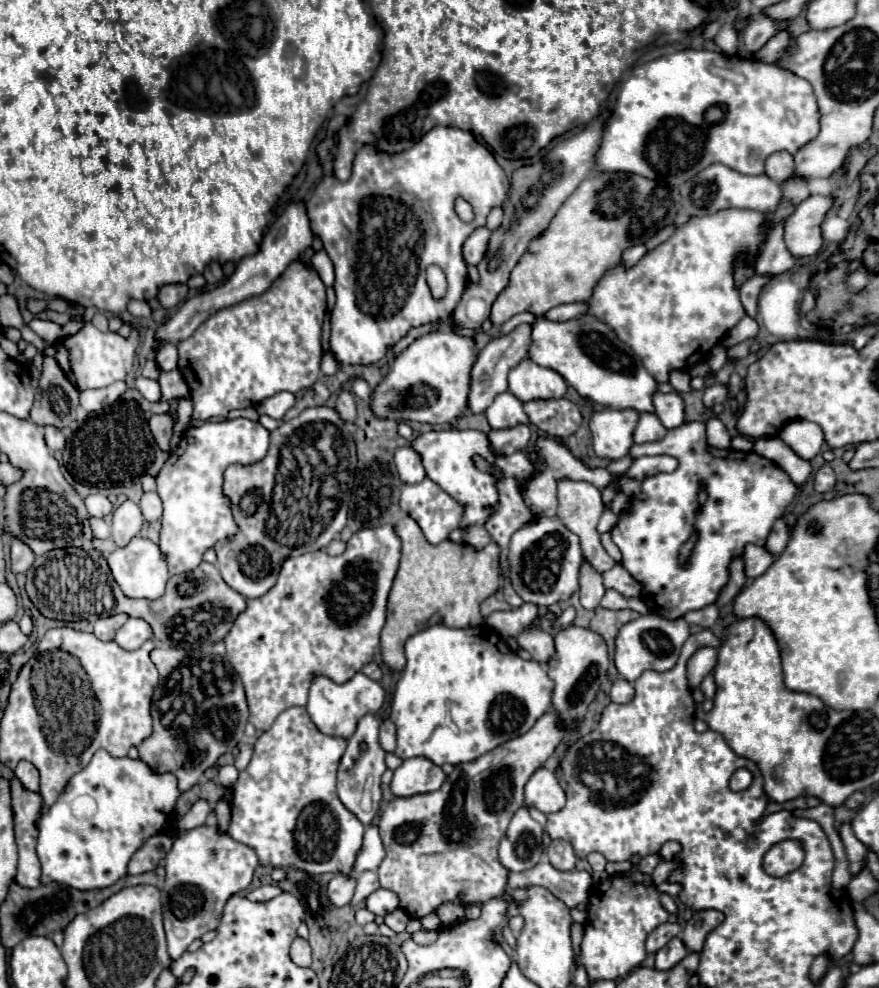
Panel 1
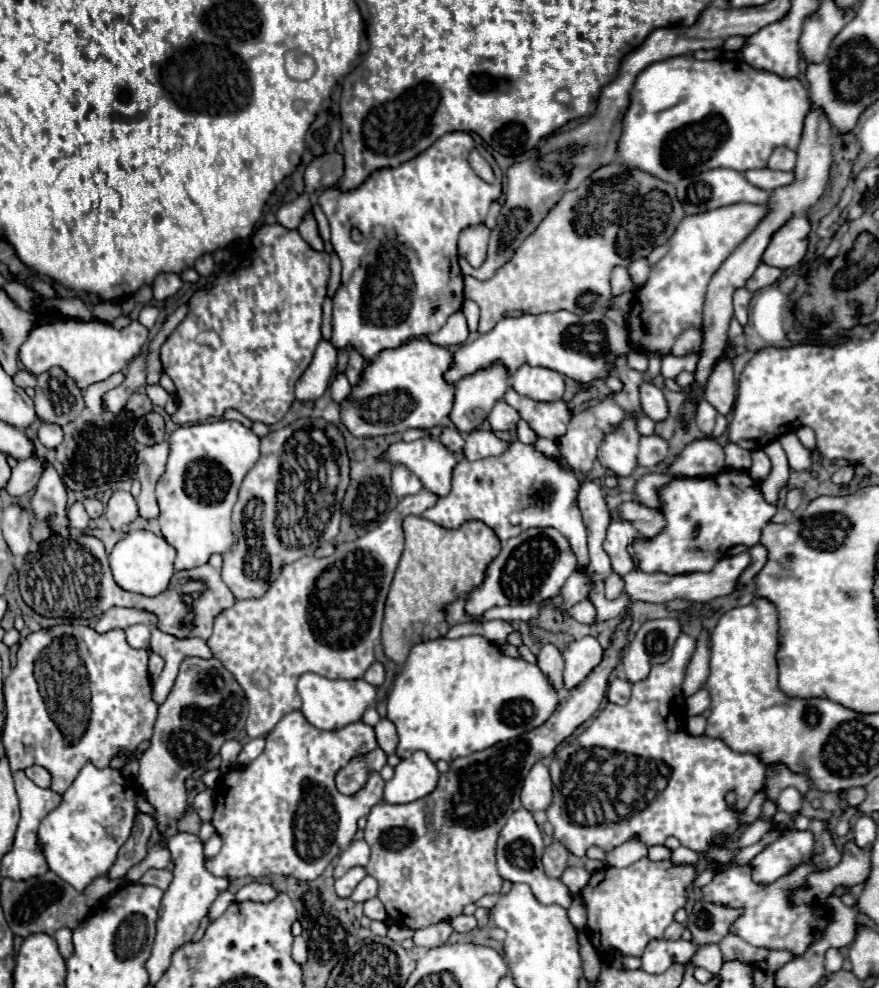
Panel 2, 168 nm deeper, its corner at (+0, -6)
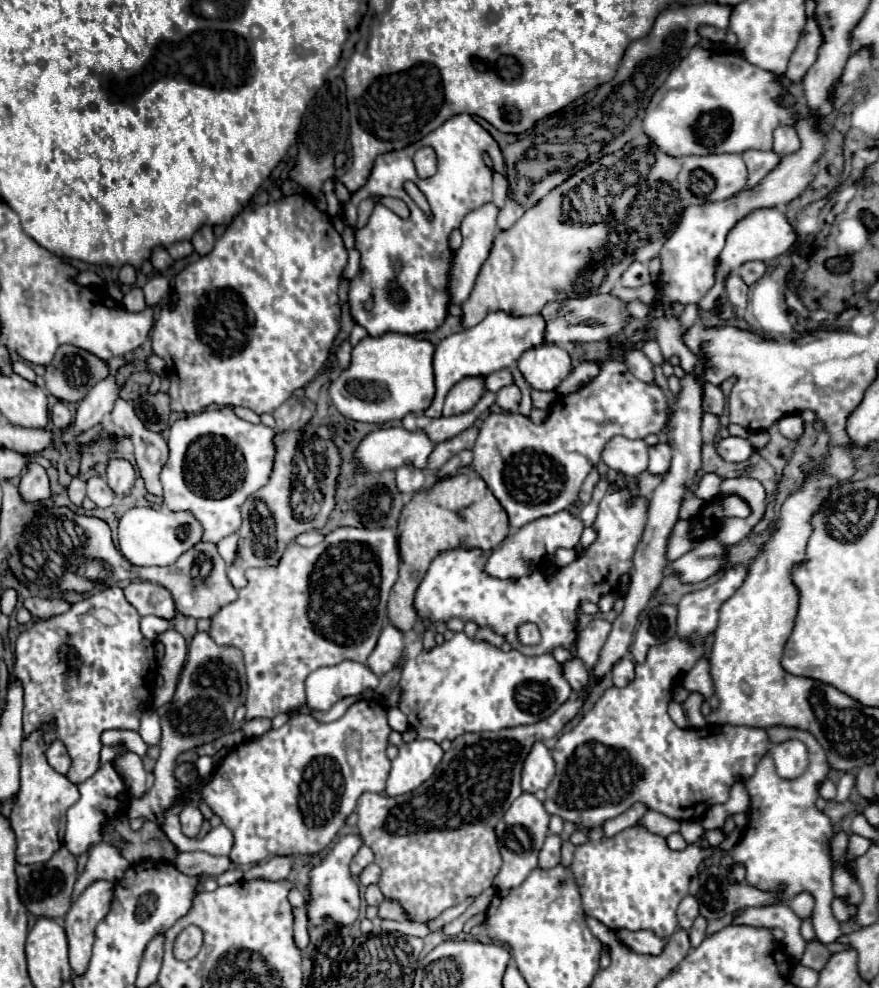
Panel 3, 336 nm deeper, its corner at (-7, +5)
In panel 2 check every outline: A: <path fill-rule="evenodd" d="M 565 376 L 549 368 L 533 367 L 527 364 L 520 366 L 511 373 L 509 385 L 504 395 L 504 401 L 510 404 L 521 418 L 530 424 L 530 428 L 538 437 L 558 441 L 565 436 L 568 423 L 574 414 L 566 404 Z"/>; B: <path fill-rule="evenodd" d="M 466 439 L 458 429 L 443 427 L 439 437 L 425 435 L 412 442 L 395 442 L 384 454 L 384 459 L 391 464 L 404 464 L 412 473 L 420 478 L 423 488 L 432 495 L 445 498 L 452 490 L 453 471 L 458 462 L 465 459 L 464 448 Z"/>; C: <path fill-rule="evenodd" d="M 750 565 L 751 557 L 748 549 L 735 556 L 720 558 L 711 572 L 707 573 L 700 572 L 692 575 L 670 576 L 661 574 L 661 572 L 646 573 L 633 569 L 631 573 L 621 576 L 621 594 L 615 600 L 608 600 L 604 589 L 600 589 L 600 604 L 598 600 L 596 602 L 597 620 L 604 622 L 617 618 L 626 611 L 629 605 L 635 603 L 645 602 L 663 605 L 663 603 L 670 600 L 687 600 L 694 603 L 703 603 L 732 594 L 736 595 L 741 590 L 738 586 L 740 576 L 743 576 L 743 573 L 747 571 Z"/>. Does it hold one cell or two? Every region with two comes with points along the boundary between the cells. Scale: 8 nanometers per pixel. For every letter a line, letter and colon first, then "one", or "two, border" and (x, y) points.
A: two, border (510, 386), (521, 395), (537, 401), (564, 399)
B: two, border (439, 437), (449, 449), (459, 460)
C: one

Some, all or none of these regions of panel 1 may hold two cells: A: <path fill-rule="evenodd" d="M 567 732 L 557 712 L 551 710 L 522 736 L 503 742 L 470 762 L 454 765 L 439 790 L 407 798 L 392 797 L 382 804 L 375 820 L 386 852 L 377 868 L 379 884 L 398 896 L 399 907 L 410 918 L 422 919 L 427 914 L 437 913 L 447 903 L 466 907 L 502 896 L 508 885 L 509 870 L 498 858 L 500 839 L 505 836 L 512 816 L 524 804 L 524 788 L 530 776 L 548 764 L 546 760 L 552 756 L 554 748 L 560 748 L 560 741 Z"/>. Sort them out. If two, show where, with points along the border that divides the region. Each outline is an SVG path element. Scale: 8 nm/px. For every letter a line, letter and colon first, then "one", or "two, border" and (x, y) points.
A: one

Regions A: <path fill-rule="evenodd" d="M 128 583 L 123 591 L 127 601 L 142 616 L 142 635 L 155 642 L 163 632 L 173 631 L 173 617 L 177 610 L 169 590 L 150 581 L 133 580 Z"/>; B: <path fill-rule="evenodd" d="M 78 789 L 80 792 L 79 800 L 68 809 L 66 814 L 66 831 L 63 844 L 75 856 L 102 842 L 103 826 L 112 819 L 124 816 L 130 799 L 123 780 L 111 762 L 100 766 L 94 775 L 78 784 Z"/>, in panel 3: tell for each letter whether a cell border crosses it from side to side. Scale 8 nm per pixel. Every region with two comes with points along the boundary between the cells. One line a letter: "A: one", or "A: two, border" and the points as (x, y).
A: two, border (142, 616), (156, 614), (172, 621)
B: one

